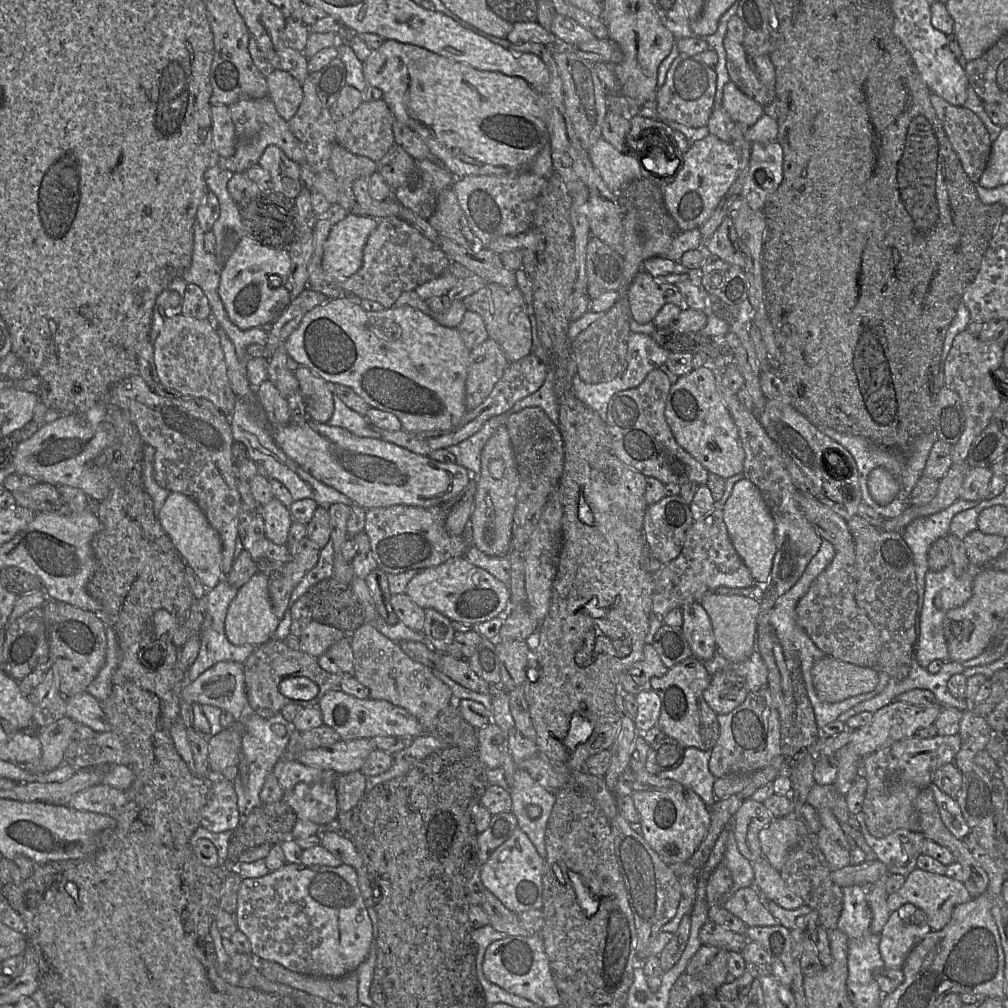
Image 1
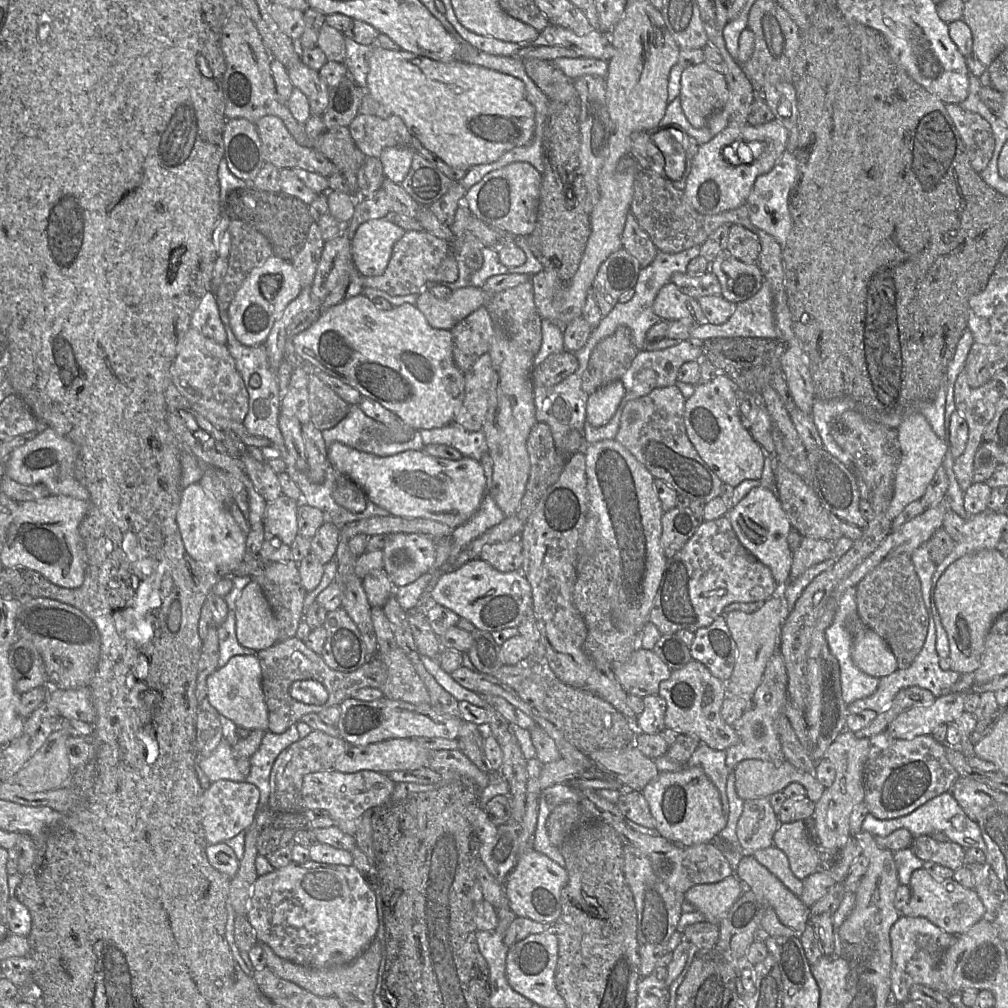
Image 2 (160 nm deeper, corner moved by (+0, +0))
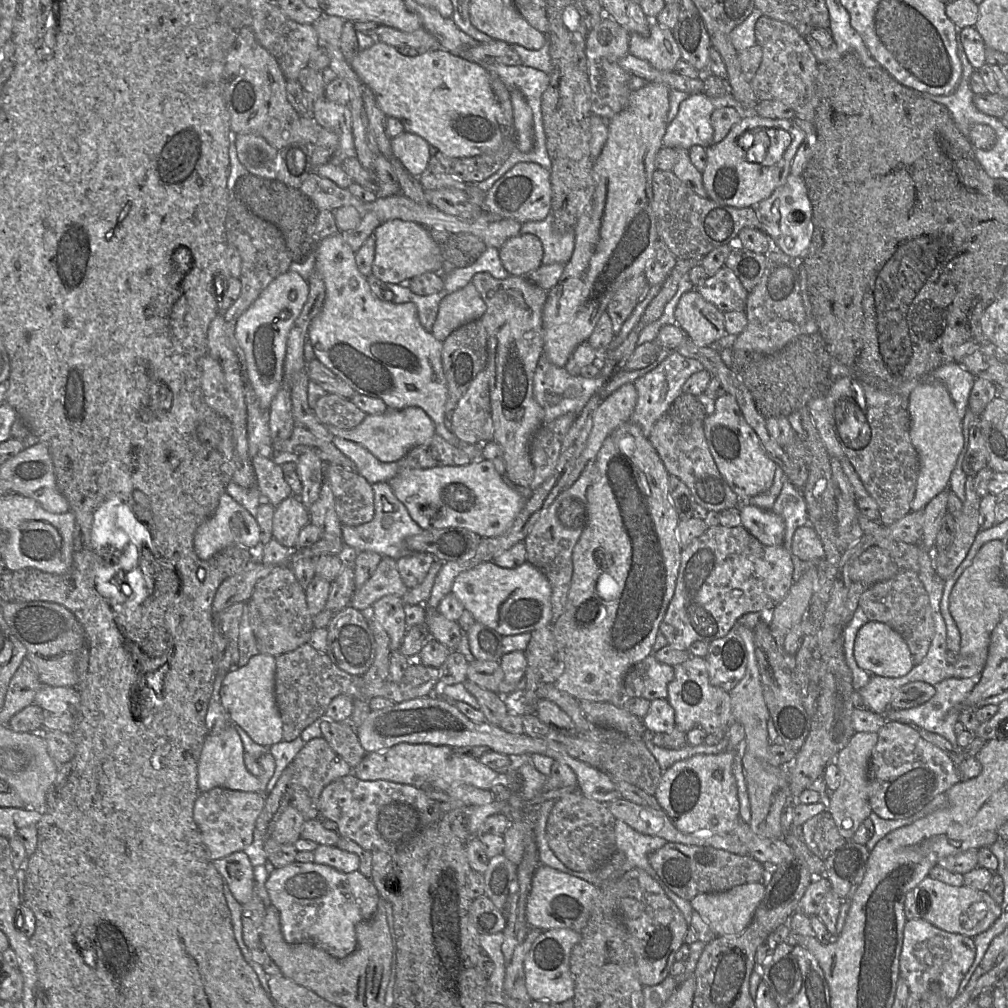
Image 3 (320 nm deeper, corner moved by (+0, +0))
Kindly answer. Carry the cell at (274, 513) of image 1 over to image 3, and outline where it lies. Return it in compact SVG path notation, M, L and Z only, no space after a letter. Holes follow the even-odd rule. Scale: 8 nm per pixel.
M295 495L275 507L273 538L288 549L296 549L300 531L310 523L309 509Z

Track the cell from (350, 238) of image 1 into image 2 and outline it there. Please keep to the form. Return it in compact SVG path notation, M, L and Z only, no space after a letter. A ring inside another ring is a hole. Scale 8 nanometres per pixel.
M385 217L362 223L350 240L354 267L364 277L383 274L394 245L405 233L406 230Z

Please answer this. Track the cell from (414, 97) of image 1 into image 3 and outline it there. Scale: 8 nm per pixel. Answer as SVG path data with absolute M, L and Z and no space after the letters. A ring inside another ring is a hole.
M376 42L367 49L359 50L350 64L361 81L372 90L385 116L397 118L406 132L421 136L447 157L465 158L493 153L507 138L514 138L514 121L509 126L491 88L491 73L477 63L442 48L409 57L391 45Z

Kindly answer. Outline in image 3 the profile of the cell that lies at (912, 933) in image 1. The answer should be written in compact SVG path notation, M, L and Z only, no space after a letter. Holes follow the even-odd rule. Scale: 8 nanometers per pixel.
M919 919L907 921L900 954L900 976L906 980L910 993L921 998L931 983L939 984L949 1001L958 996L959 985L974 962L976 948L973 938L941 930Z

